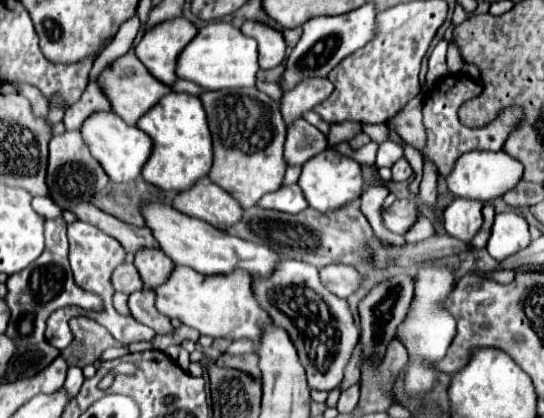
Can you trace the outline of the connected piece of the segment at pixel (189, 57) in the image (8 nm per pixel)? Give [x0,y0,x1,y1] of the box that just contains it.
[176,22,258,90]

